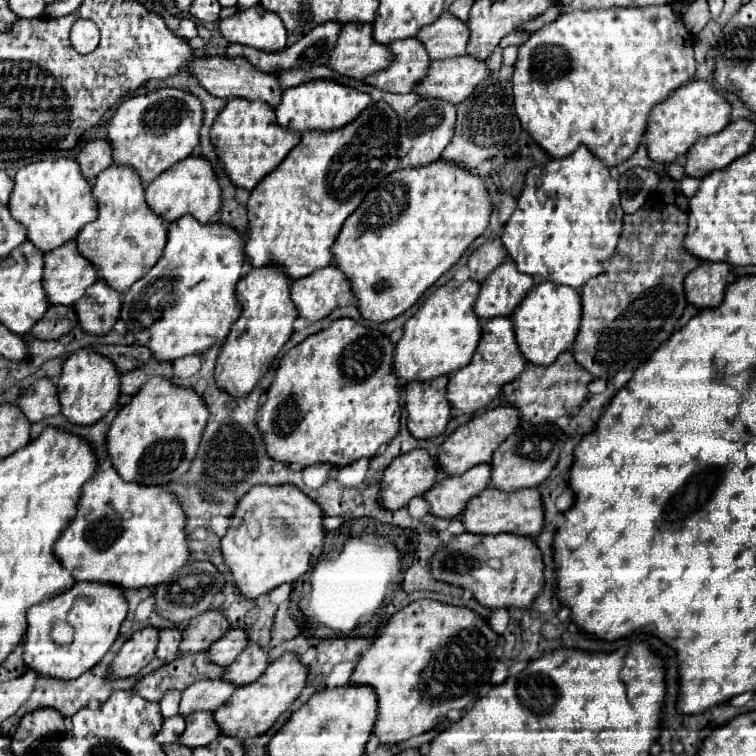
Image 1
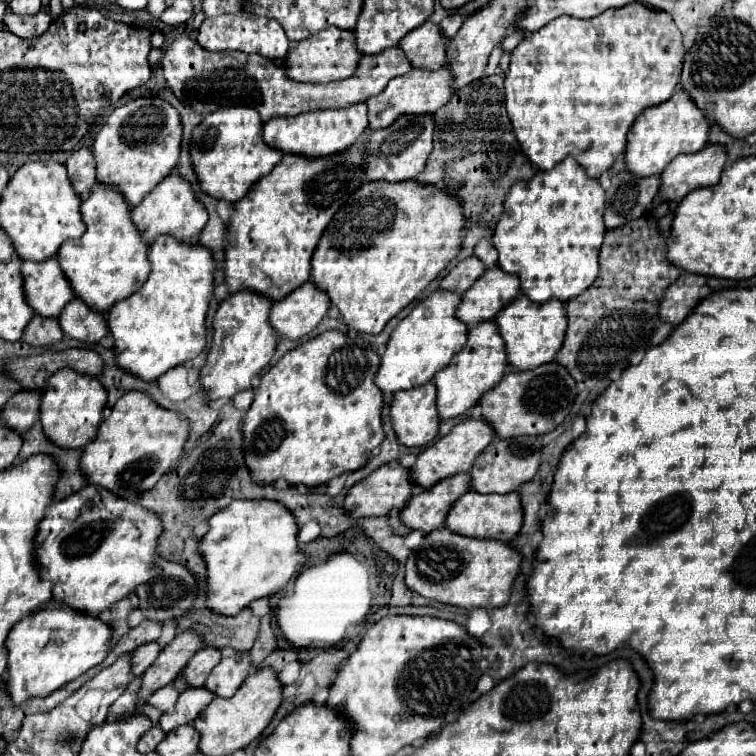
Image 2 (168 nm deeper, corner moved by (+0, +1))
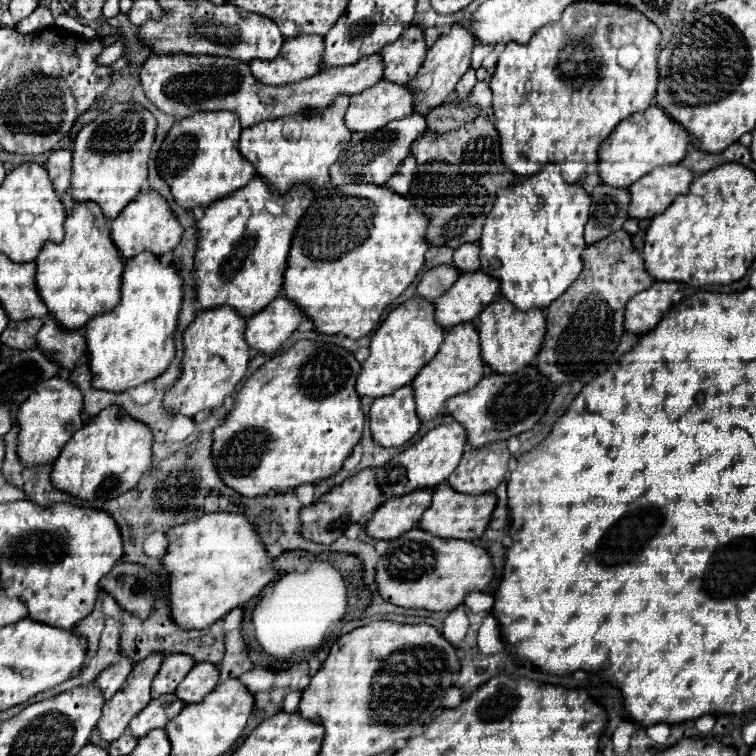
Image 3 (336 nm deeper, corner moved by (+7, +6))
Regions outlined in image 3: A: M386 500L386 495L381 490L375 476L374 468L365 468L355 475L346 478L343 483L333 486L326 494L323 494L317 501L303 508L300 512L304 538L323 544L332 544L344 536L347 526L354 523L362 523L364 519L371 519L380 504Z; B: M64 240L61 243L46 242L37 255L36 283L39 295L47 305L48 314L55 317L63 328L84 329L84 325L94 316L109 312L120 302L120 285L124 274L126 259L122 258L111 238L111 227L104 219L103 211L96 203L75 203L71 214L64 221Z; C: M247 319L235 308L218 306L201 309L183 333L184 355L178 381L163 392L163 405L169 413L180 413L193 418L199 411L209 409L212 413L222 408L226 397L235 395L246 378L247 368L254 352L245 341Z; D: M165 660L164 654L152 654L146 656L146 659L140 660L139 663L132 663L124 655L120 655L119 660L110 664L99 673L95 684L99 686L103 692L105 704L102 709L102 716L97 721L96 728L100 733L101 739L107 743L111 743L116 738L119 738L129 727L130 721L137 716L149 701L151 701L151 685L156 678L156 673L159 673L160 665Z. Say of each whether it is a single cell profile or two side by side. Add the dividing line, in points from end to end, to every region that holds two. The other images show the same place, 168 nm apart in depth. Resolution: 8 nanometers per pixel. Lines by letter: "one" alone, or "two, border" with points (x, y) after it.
A: one
B: one
C: one
D: two, border (134, 663), (131, 671), (115, 693), (105, 700)

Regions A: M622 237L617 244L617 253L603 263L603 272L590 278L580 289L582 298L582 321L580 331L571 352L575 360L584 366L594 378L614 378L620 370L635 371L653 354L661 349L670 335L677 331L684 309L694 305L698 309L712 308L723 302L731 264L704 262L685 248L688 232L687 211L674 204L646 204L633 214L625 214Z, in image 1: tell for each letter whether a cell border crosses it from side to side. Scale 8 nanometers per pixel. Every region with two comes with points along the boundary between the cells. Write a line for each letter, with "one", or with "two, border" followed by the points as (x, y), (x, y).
A: two, border (701, 261), (684, 279), (685, 297), (689, 304)

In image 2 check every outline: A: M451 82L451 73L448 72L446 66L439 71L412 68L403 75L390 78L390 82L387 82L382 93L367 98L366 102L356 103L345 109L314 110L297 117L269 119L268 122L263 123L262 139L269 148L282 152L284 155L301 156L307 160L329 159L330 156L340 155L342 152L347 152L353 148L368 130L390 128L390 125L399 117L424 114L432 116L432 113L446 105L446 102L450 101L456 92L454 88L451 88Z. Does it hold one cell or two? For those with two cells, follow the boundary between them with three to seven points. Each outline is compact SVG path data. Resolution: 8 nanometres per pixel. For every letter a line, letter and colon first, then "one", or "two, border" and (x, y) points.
A: two, border (365, 102), (367, 116), (369, 129)

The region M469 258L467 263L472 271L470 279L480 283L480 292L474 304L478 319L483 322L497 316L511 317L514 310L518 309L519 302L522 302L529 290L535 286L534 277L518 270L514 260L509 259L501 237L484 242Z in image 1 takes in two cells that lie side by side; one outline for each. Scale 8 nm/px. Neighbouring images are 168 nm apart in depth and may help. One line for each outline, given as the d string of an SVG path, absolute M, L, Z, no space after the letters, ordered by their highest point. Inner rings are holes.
M496 237L480 245L469 258L467 263L472 271L470 279L481 283L500 264L503 264L506 259L509 259L509 255L507 254L506 247L502 243L501 237Z
M506 259L480 283L474 312L482 322L497 316L511 317L533 286L534 277L518 270L514 260Z

